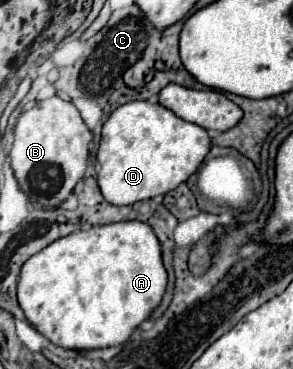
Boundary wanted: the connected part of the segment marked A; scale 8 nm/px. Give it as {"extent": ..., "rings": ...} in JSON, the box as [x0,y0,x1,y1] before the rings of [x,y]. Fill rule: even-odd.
{"extent":[17,221,167,349],"rings":[[[123,221],[95,225],[89,231],[77,231],[35,253],[23,267],[17,283],[17,299],[27,321],[51,343],[65,349],[101,349],[123,345],[133,331],[161,303],[167,287],[167,271],[161,259],[161,247],[151,227],[141,221]]]}

